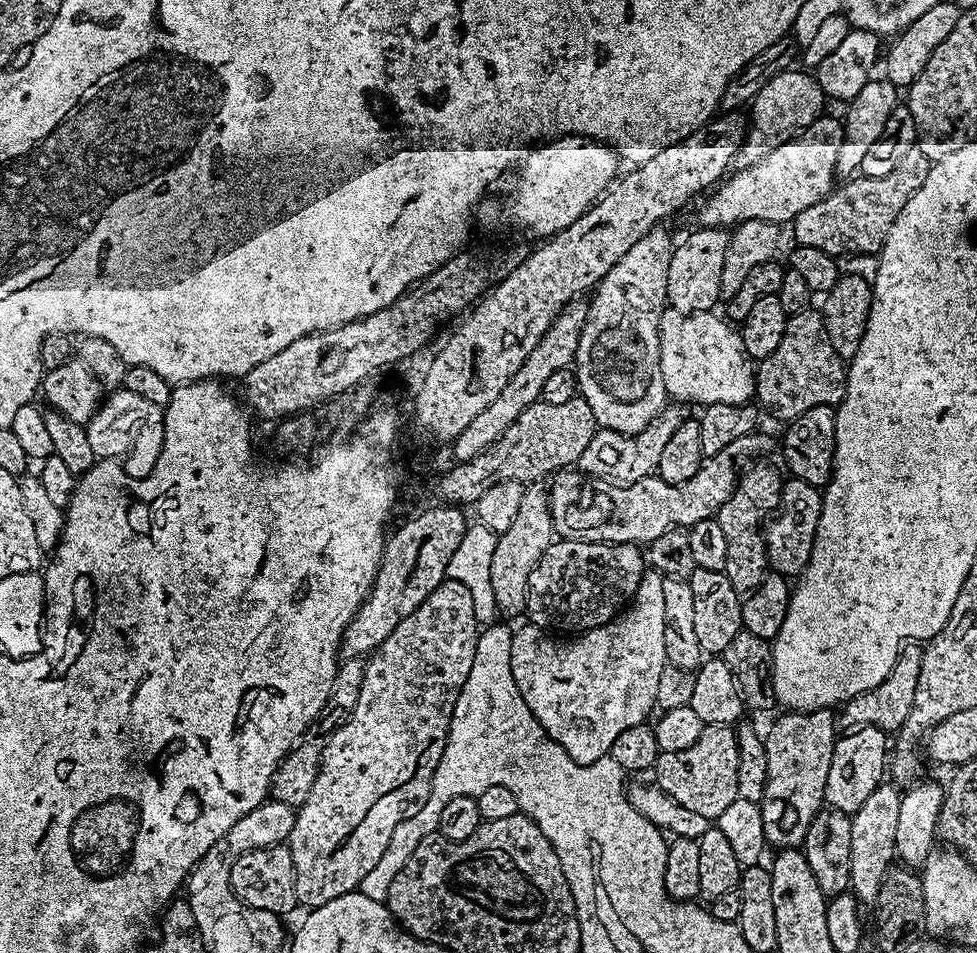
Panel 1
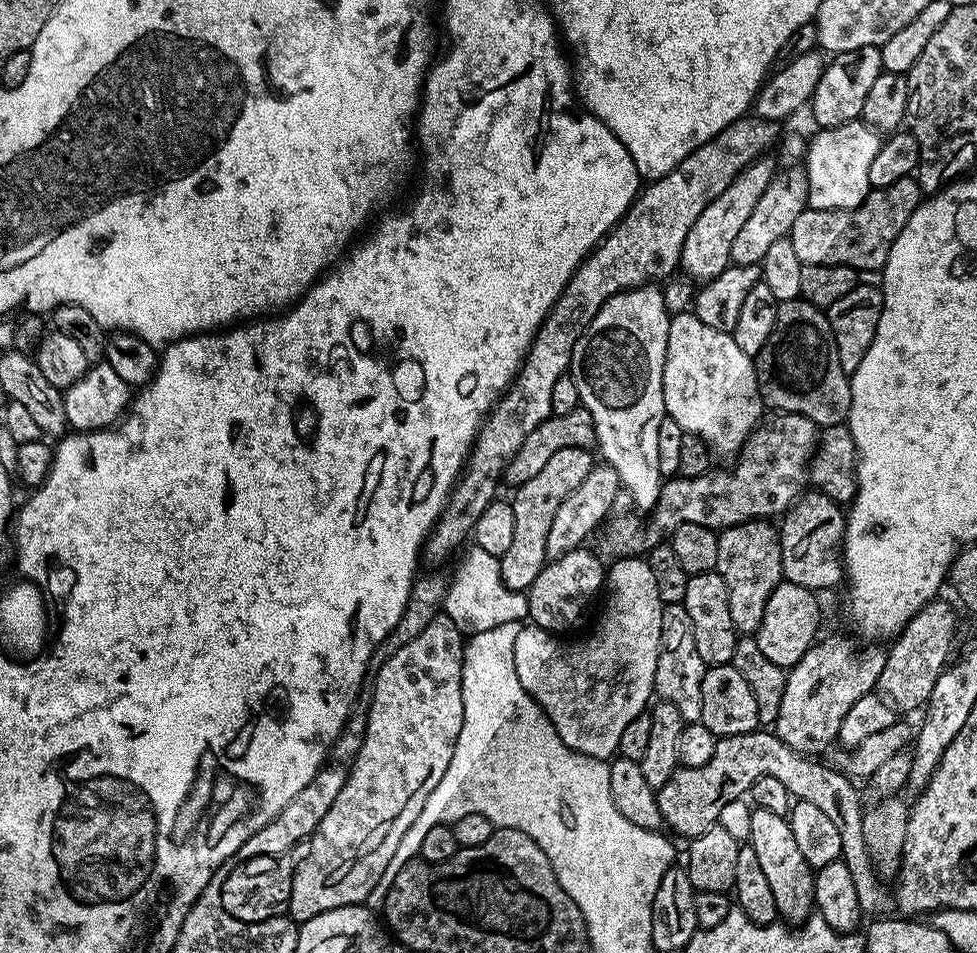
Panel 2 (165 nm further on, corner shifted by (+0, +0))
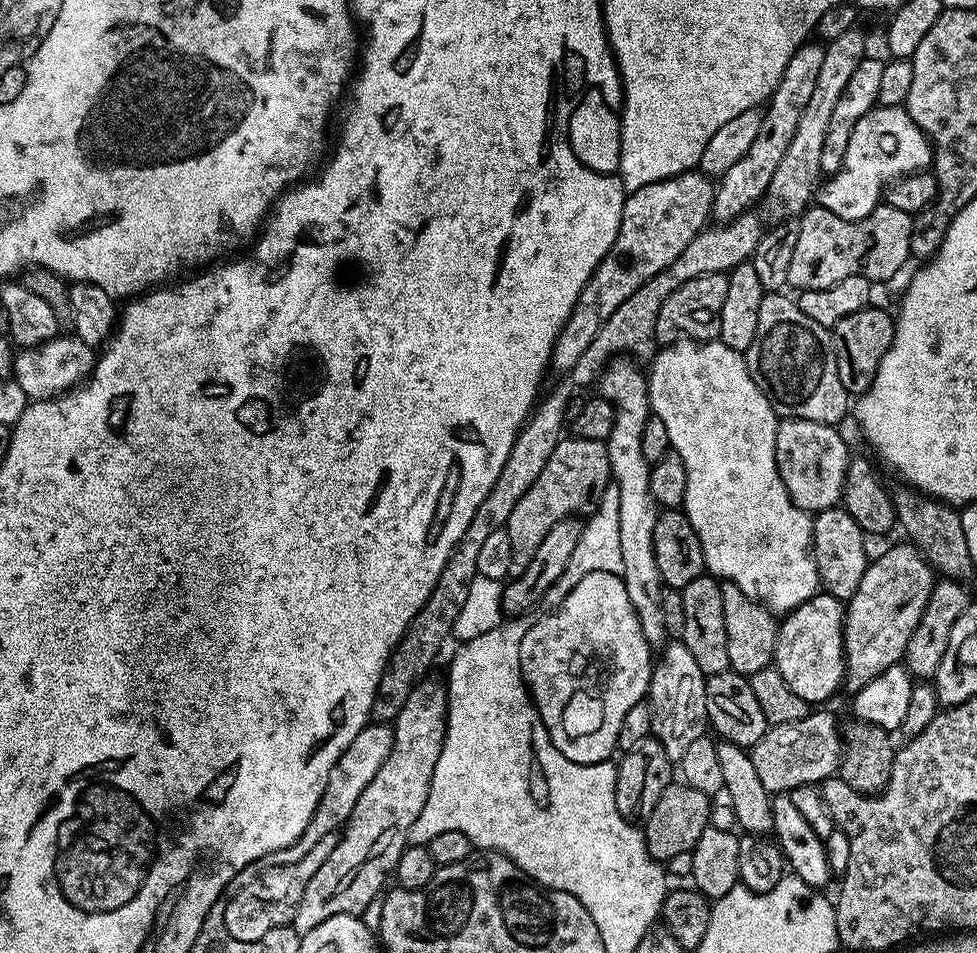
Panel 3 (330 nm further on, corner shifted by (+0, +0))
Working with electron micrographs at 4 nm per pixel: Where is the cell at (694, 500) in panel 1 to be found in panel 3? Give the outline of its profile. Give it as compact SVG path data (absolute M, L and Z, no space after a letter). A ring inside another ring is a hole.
M784 418L776 426L776 465L778 474L790 494L796 508L802 509L809 514L815 514L835 508L841 503L840 495L844 489L844 479L846 478L846 466L850 459L848 444L840 437L839 427L813 420L793 420Z

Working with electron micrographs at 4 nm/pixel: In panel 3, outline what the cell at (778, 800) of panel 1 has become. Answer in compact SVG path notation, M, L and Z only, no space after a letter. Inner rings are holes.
M911 542L896 544L888 548L880 557L873 559L868 565L866 574L862 574L862 582L858 582L858 590L846 601L844 613L844 684L849 693L855 694L862 686L874 682L882 670L901 663L904 651L910 642L910 634L918 627L918 618L922 618L922 610L926 610L926 602L932 593L934 573L919 548Z

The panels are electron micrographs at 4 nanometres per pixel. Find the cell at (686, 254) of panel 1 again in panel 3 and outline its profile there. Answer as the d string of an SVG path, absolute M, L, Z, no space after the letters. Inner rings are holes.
M806 42L798 50L794 50L794 58L786 62L786 70L782 70L782 78L772 95L766 101L762 112L762 126L758 126L758 135L750 150L726 170L726 174L719 177L716 184L716 197L712 203L711 219L716 222L732 220L753 209L758 200L763 201L768 194L770 178L774 178L774 170L778 170L778 162L786 154L794 133L798 130L798 121L810 97L814 95L814 85L818 82L818 73L822 66L825 45L820 42ZM814 43L814 44L812 44ZM768 108L768 109L767 109Z

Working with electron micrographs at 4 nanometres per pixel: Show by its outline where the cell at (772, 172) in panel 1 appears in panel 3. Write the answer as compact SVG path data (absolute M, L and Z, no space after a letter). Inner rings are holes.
M907 107L871 108L862 118L858 118L858 126L854 126L854 134L850 134L850 146L846 146L842 166L817 187L815 203L830 210L830 214L838 214L838 218L866 218L866 214L882 203L884 189L893 180L909 176L911 172L925 171L932 163L932 154L928 135L918 126L918 122L914 122L914 118L910 118Z

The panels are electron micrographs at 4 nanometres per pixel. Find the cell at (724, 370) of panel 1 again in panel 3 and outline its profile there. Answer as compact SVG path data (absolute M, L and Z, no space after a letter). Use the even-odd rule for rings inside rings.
M682 338L677 344L663 345L652 357L650 367L646 372L650 412L651 415L662 418L663 424L666 425L666 431L670 433L671 451L676 452L678 458L682 458L682 463L686 465L686 498L682 505L682 511L688 517L690 526L694 526L694 534L698 534L698 542L702 542L705 569L717 580L738 586L738 590L742 590L742 594L763 602L773 614L787 614L794 611L799 604L816 595L821 587L816 560L812 556L813 517L794 506L794 502L778 474L778 466L776 465L778 417L776 411L772 409L772 404L766 398L766 394L750 378L747 359L741 353L730 350L730 346L720 343L719 339L701 342Z

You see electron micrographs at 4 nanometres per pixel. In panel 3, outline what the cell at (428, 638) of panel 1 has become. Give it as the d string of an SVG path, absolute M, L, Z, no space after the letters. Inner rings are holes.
M432 679L421 680L410 694L410 698L406 698L406 706L402 706L398 718L391 725L390 754L382 762L378 774L374 774L370 786L362 790L358 806L354 806L348 823L340 832L338 846L330 850L330 858L326 858L326 862L322 862L320 869L315 872L314 878L310 878L310 886L306 886L306 894L302 894L298 914L294 914L290 925L300 937L310 934L310 930L326 922L326 918L334 918L334 914L360 914L370 905L372 899L385 891L384 883L393 875L398 858L405 847L399 840L403 841L407 837L410 826L414 826L414 818L418 818L418 814L422 814L422 806L426 806L430 782L434 778L434 766L438 766L438 754L442 754L442 742L448 729L448 693L441 681L439 684Z

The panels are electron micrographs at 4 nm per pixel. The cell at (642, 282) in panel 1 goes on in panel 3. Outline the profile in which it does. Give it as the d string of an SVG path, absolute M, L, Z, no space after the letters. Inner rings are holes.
M621 354L609 360L608 367L598 378L598 392L612 403L616 411L614 430L610 430L606 443L612 480L618 490L618 527L622 549L622 570L619 575L624 578L626 594L630 594L638 622L642 622L642 634L646 634L646 642L660 646L669 639L669 634L662 614L662 594L666 585L658 574L658 562L654 562L654 526L661 509L654 494L650 494L650 465L642 454L642 429L650 415L645 369L635 359Z

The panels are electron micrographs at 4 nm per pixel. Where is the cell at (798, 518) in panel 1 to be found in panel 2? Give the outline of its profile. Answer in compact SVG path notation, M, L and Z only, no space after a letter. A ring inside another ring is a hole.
M815 490L805 491L788 507L778 524L780 533L780 549L782 550L782 574L784 579L798 586L806 586L812 592L823 593L823 588L832 588L845 579L842 556L838 549L844 543L844 522L846 512L841 505L836 504L826 494Z

